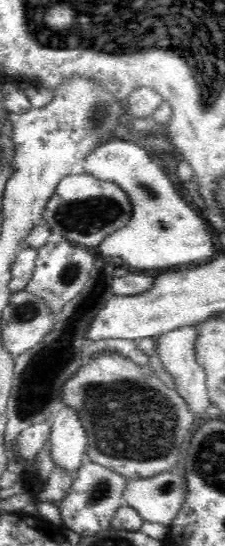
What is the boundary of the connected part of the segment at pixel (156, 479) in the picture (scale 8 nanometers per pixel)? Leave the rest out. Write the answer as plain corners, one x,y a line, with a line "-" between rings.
175,473
131,479
123,493
123,503
137,511
143,521
171,526
188,497
187,481

